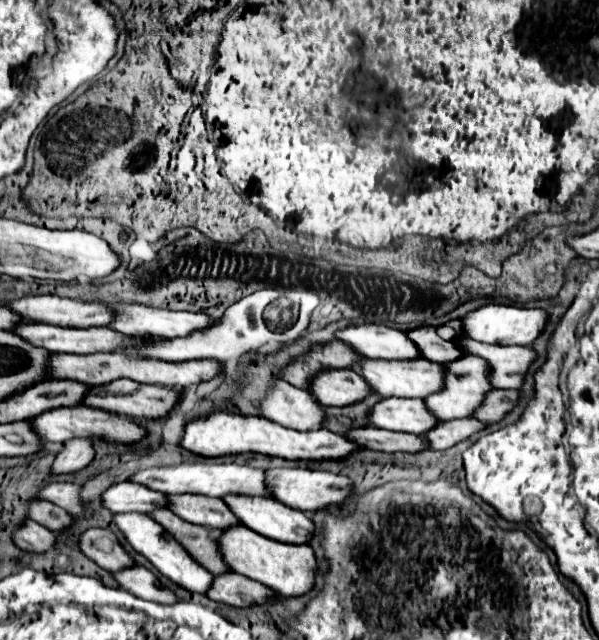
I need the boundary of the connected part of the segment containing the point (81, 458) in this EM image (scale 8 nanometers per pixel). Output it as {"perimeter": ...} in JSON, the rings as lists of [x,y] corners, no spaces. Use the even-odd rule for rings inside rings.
{"perimeter":[[[84,438],[68,440],[64,444],[64,450],[56,456],[56,460],[54,460],[52,468],[50,468],[50,474],[72,474],[72,472],[78,472],[78,470],[86,468],[92,458],[94,458],[92,440],[84,440]]]}

